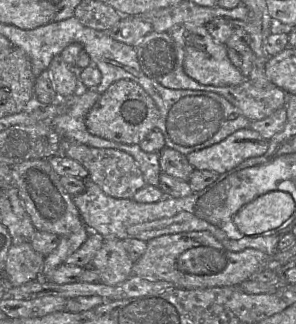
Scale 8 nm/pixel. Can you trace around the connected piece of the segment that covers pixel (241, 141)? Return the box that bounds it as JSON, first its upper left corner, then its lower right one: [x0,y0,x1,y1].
[188,128,269,174]

